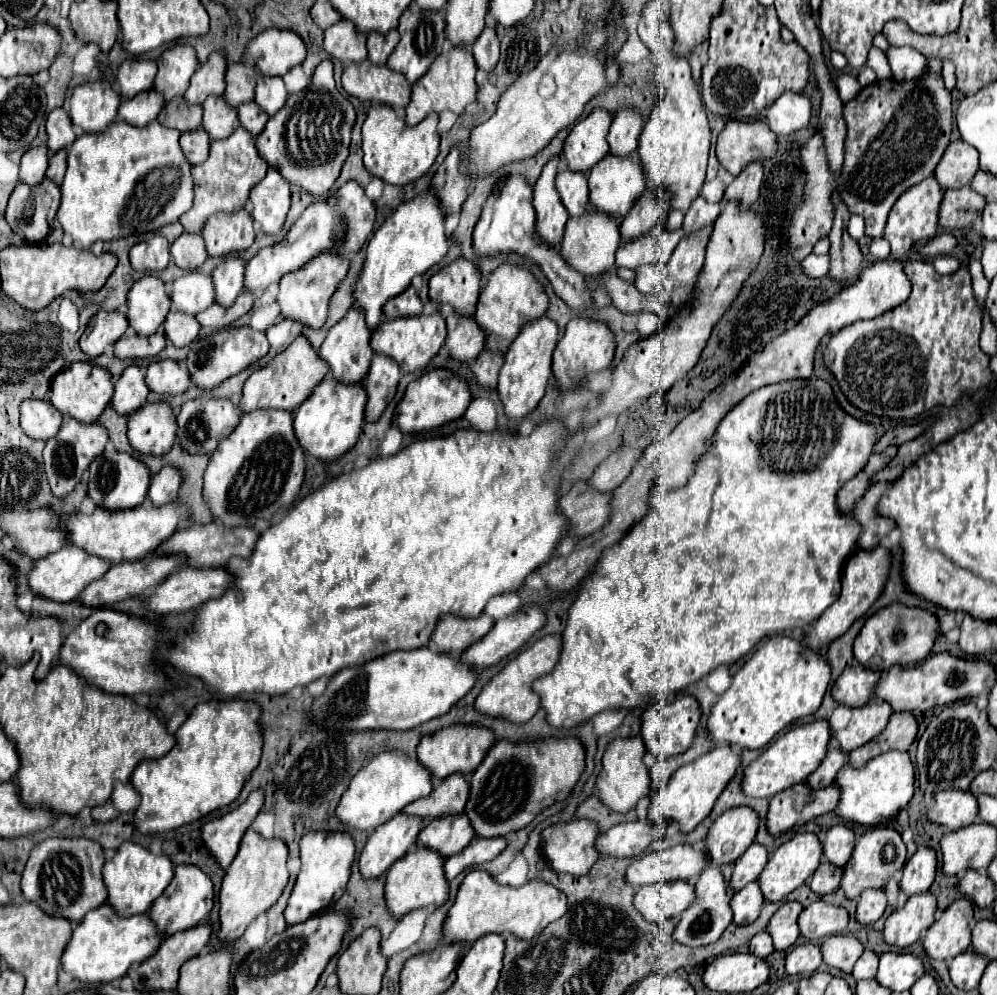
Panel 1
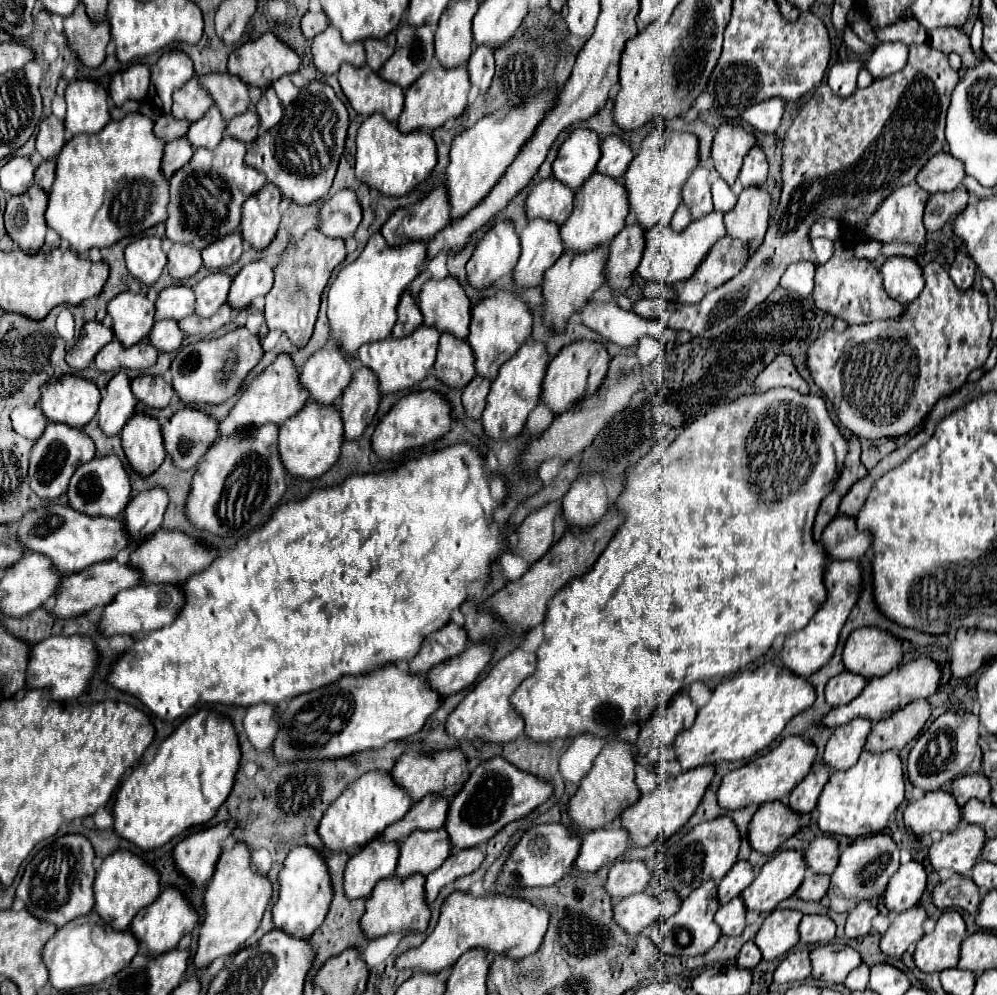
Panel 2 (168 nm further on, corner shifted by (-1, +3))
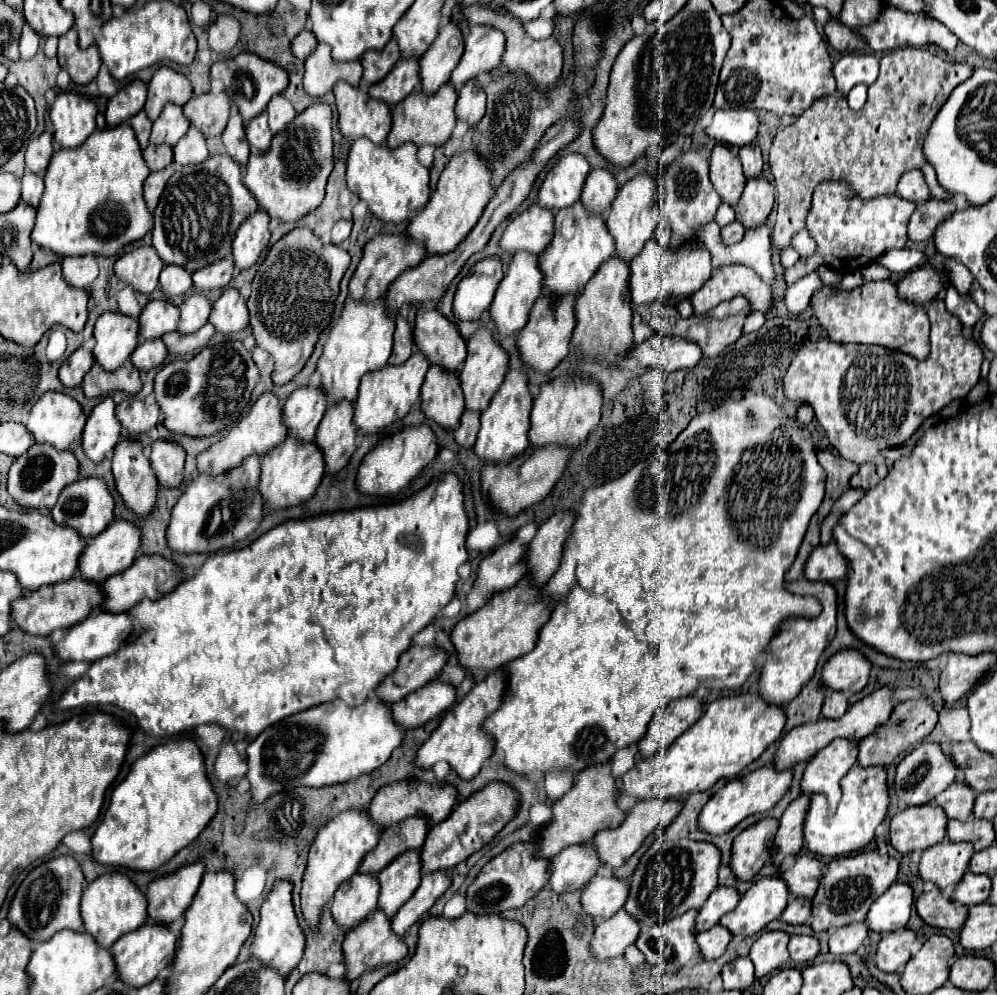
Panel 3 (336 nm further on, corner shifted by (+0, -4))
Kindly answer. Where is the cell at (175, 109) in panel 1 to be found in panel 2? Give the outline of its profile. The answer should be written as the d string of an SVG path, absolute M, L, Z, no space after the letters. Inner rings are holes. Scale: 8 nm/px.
M169 119L165 125L163 125L163 121L161 121L161 125L159 125L159 123L155 125L155 135L157 135L161 141L169 143L169 141L173 141L173 139L183 137L183 135L187 133L187 127L189 127L189 123L179 123L177 119Z

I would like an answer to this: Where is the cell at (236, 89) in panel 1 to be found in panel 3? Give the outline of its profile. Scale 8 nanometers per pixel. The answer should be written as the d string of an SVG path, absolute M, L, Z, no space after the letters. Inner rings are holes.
M226 92L192 96L184 106L184 114L206 138L220 136L230 116L230 96Z

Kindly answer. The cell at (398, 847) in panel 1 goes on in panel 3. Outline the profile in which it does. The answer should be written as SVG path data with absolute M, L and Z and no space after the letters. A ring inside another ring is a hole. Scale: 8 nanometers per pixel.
M356 872L334 892L332 916L346 930L368 918L378 906L378 876Z

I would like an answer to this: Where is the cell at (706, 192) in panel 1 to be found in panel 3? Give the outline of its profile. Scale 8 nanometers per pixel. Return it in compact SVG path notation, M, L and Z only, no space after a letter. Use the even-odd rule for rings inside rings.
M722 202L720 206L718 206L718 212L716 212L716 222L718 222L718 226L726 226L726 224L730 224L730 222L734 222L734 208L730 206L730 204L726 204L726 202Z

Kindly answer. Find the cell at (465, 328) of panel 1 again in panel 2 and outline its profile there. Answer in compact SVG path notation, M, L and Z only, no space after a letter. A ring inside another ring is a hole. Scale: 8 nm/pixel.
M441 335L437 361L433 365L435 377L449 389L465 389L465 385L475 377L475 357L467 341L451 339Z

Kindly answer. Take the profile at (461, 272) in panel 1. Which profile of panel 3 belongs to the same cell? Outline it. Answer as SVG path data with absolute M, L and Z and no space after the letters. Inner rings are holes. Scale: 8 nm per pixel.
M422 306L418 310L416 326L414 326L414 342L416 342L418 350L428 356L430 364L440 364L446 370L458 370L462 366L462 362L466 360L466 354L468 354L466 340L460 336L458 326L452 320L448 320L438 310L438 306L430 306L430 310L426 310L426 306Z

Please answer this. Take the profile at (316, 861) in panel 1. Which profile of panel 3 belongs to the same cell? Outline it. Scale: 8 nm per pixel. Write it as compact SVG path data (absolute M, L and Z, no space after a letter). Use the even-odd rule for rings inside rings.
M276 880L272 892L266 896L262 908L260 908L260 924L254 930L254 942L252 942L252 956L260 958L268 966L280 970L280 974L290 974L296 964L302 960L304 950L304 930L300 928L298 916L294 912L292 902L292 890L294 884L290 880Z

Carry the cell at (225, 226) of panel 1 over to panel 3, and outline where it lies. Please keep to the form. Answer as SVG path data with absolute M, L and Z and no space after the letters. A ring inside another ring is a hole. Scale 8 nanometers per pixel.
M226 258L222 262L214 262L214 266L206 266L198 272L194 272L194 286L200 292L212 290L212 288L222 288L230 282L234 274L234 260Z

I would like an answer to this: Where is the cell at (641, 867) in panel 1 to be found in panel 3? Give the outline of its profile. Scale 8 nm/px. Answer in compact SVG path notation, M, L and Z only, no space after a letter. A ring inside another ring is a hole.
M594 876L582 894L582 908L594 918L594 922L606 920L624 908L628 900L628 882L616 876Z

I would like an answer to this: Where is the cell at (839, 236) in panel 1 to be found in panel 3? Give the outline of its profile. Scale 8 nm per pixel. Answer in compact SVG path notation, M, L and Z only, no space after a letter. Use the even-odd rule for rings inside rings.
M890 280L868 282L852 290L822 286L814 292L810 308L818 318L820 326L830 334L834 342L882 344L912 354L918 360L926 358L930 352L930 322L926 316L926 308L908 304L906 300L898 298L896 286Z

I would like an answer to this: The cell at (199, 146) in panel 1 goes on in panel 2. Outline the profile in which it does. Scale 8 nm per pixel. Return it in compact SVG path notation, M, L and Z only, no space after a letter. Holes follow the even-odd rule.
M175 139L175 143L167 143L163 149L163 159L161 159L161 173L165 177L171 177L179 167L187 165L187 159L191 159L193 147L187 143L187 139Z

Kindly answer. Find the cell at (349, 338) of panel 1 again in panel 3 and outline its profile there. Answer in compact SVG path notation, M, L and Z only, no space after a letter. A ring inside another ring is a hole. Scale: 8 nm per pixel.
M304 386L294 390L294 394L284 404L284 424L288 432L300 442L308 442L316 436L318 424L326 412L326 398L318 386Z

